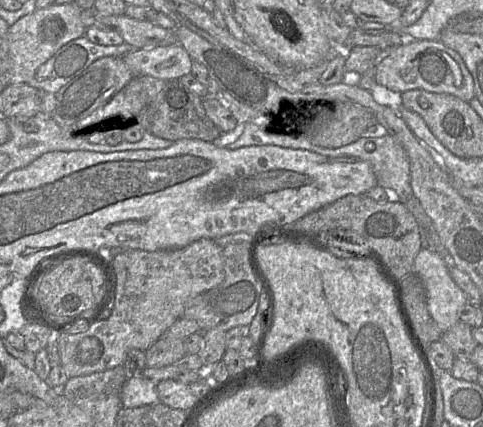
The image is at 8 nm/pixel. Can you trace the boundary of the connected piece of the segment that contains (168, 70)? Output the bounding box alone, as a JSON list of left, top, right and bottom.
[123,44,193,81]

